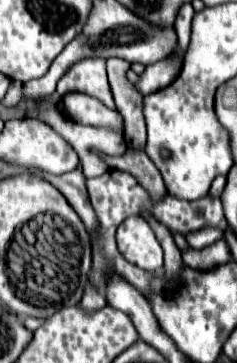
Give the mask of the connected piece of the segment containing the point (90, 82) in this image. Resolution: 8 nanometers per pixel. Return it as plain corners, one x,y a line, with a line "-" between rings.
86,59
80,61
76,65
72,65
72,69
68,69
68,73
58,81
56,87
56,95
62,99
68,93
86,93
90,97
96,97
98,101
102,101
106,107
117,111
114,99
112,99
112,91
106,79
106,63
104,59

